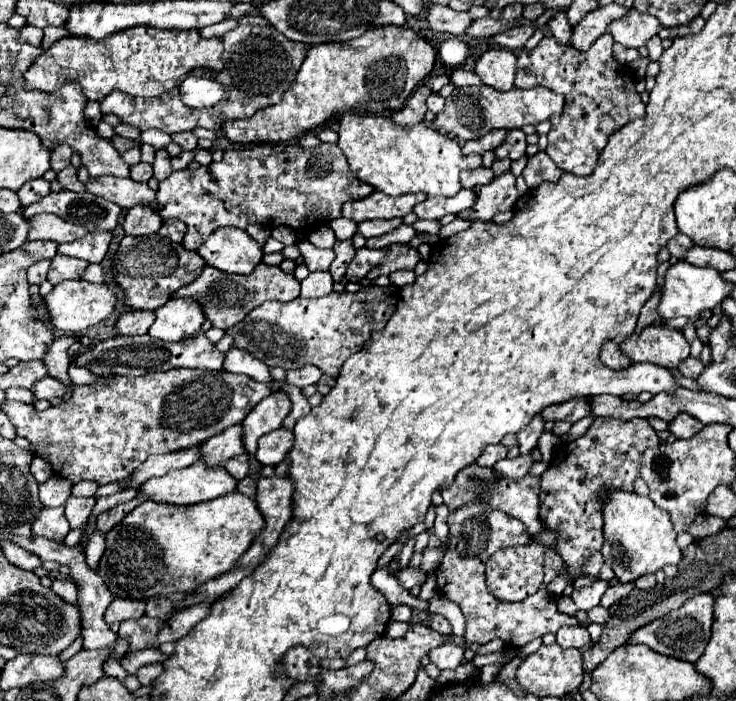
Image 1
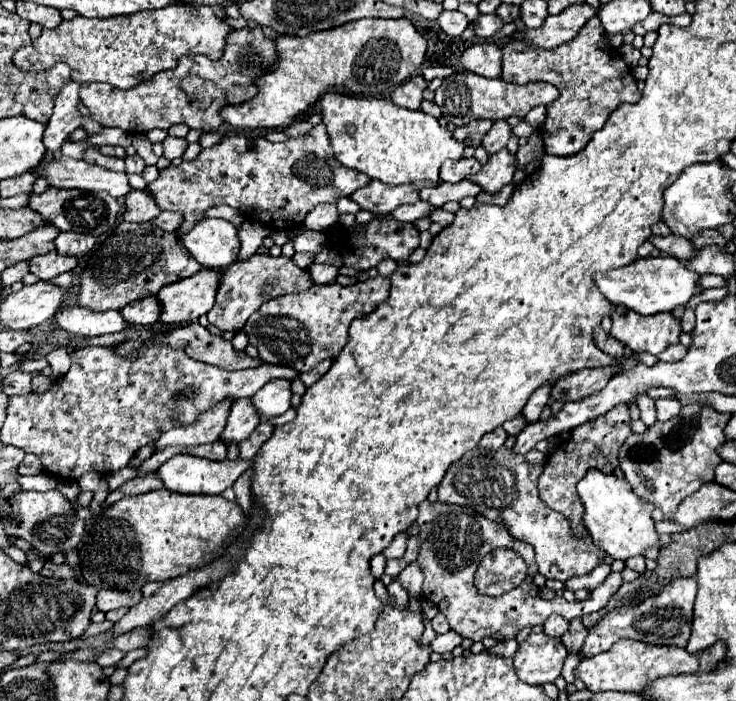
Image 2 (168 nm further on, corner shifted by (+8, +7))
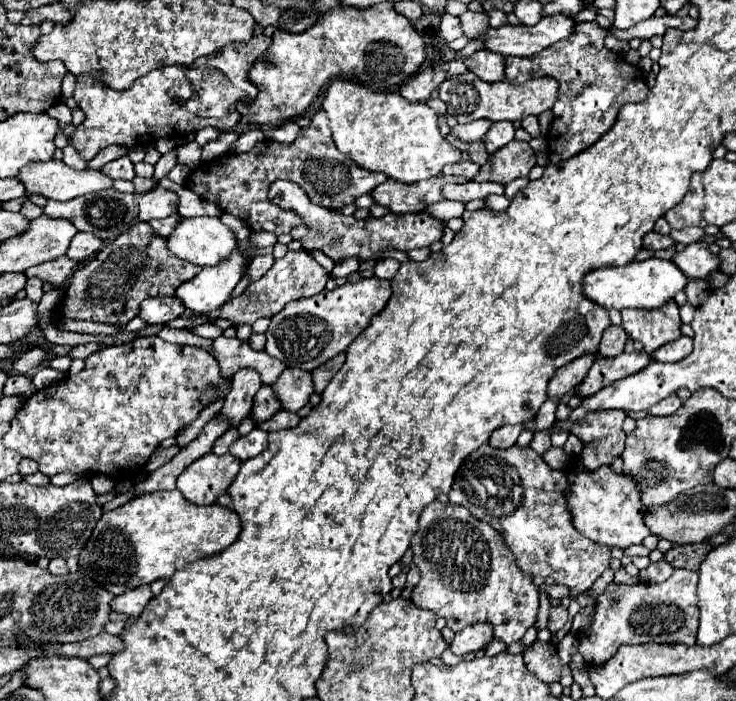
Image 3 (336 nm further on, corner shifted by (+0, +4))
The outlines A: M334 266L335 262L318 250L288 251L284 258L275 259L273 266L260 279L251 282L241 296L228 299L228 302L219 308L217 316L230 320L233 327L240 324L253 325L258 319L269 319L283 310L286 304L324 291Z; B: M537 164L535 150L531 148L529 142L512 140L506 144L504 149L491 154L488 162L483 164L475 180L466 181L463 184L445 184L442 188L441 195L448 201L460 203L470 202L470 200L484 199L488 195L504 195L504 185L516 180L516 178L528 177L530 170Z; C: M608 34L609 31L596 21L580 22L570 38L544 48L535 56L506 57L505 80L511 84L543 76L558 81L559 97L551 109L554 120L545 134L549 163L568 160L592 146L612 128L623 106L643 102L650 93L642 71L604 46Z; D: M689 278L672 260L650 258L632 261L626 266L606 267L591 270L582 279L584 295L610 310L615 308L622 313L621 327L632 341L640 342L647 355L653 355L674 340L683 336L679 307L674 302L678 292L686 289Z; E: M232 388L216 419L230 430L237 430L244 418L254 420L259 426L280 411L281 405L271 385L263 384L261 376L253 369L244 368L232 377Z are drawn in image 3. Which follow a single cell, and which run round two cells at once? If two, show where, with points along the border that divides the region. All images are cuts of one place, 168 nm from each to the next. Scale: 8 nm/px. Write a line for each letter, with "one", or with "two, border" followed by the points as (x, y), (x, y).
A: two, border (307, 251), (317, 262), (328, 273)
B: two, border (474, 180), (495, 181), (503, 185)
C: one
D: two, border (673, 301), (671, 300), (654, 310), (631, 307), (620, 310)
E: two, border (263, 384), (253, 396), (249, 413)

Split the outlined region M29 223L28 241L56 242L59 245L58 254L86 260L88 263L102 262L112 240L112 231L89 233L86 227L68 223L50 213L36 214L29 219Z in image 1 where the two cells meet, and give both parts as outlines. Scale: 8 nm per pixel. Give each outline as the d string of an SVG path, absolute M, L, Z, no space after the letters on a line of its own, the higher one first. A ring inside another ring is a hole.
M50 213L36 214L29 219L31 224L28 241L51 241L56 244L69 243L80 240L80 237L89 234L88 229L79 224L68 223L60 216Z
M94 231L80 237L80 240L62 243L57 246L57 253L86 260L88 263L100 263L107 255L112 240L112 231Z

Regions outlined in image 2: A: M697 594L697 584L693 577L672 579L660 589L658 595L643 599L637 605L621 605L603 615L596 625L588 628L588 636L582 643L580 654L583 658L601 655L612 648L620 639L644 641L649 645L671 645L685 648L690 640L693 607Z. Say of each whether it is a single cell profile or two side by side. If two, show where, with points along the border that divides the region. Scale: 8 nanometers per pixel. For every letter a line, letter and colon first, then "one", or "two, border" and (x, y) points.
A: one

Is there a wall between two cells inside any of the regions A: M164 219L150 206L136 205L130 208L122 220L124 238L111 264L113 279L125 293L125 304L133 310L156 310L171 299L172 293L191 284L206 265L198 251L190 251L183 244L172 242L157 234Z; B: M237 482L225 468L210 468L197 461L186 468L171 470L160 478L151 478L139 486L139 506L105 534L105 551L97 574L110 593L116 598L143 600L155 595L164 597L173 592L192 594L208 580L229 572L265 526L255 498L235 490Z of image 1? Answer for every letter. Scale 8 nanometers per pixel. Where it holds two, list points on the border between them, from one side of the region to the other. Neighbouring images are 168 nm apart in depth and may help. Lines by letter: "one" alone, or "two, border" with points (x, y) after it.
A: two, border (156, 233), (141, 235), (126, 235)
B: two, border (235, 490), (189, 505), (168, 505), (147, 498), (140, 500)

